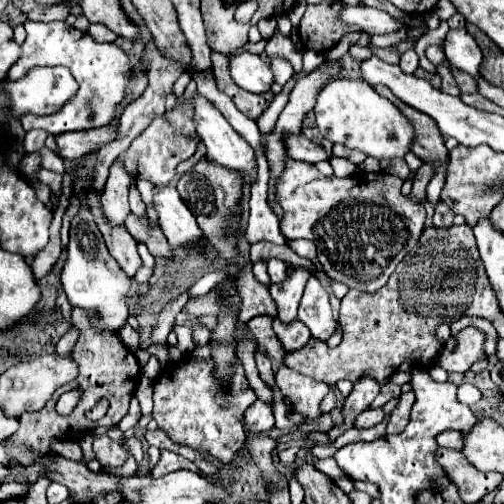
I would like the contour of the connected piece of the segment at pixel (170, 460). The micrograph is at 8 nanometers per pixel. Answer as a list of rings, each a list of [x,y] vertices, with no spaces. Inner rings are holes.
[[[163,451],[163,453],[161,453],[161,461],[153,467],[151,475],[153,475],[153,477],[163,477],[163,475],[167,475],[167,473],[171,473],[171,471],[177,471],[177,469],[191,469],[193,473],[199,473],[201,477],[213,479],[213,475],[205,475],[205,473],[201,473],[191,461],[179,457],[179,455],[171,453],[171,451]]]

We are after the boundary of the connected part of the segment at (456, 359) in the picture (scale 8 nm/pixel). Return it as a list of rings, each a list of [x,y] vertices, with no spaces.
[[[469,327],[465,331],[461,331],[457,347],[453,351],[443,349],[437,363],[449,373],[465,373],[465,371],[469,371],[469,367],[477,359],[485,359],[483,339],[485,339],[485,335],[475,327]]]

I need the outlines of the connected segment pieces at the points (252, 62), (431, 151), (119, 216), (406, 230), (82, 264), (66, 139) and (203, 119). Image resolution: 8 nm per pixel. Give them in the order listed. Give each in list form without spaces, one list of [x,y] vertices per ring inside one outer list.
[[[241,53],[229,59],[229,71],[233,81],[251,93],[267,93],[275,81],[269,65],[259,55],[251,53]]]
[[[375,85],[373,89],[385,99],[393,101],[395,107],[413,123],[413,129],[417,131],[417,143],[413,143],[413,153],[417,157],[421,157],[423,161],[433,161],[435,169],[439,169],[443,163],[449,161],[449,151],[443,145],[445,139],[429,115],[409,107],[407,103],[401,103],[401,99],[397,99],[385,85]]]
[[[117,159],[109,169],[107,185],[101,195],[101,209],[111,223],[121,225],[129,213],[129,201],[127,201],[129,185],[131,185],[131,175],[129,171],[125,171],[121,159]]]
[[[287,159],[287,167],[277,181],[277,197],[285,211],[281,231],[289,239],[313,241],[317,247],[317,259],[331,279],[359,291],[375,293],[389,281],[395,267],[417,245],[425,227],[423,205],[415,205],[411,197],[403,197],[401,185],[403,181],[399,177],[385,173],[357,173],[347,179],[339,179],[335,175],[325,177],[311,163]]]
[[[81,209],[71,221],[67,261],[61,269],[61,285],[67,293],[67,299],[73,307],[85,309],[91,325],[101,333],[119,333],[129,317],[127,299],[131,297],[133,279],[125,275],[119,263],[109,255],[101,231],[93,221],[93,215],[87,209]]]
[[[107,125],[107,127],[99,127],[99,129],[89,129],[89,131],[69,131],[65,135],[57,135],[55,143],[57,143],[57,157],[61,159],[69,159],[69,161],[77,161],[85,155],[89,155],[91,151],[97,151],[99,147],[103,147],[103,143],[109,143],[111,139],[115,139],[117,135],[117,125]]]
[[[195,95],[193,99],[189,99],[195,103],[195,123],[197,123],[197,131],[207,147],[207,157],[219,165],[223,165],[229,171],[237,171],[245,183],[255,183],[257,179],[257,161],[253,157],[253,149],[249,147],[249,143],[245,143],[245,139],[241,139],[241,135],[237,135],[237,131],[233,131],[233,127],[227,123],[227,119],[221,115],[221,111],[217,111],[217,107],[213,103],[209,103],[205,97]]]

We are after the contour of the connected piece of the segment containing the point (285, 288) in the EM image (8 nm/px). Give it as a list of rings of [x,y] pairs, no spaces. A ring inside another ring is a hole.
[[[287,263],[287,275],[289,279],[281,285],[271,285],[271,297],[275,299],[277,307],[279,307],[279,319],[289,323],[297,319],[297,307],[303,295],[303,287],[307,283],[307,279],[311,277],[311,273],[305,267],[295,267]]]

